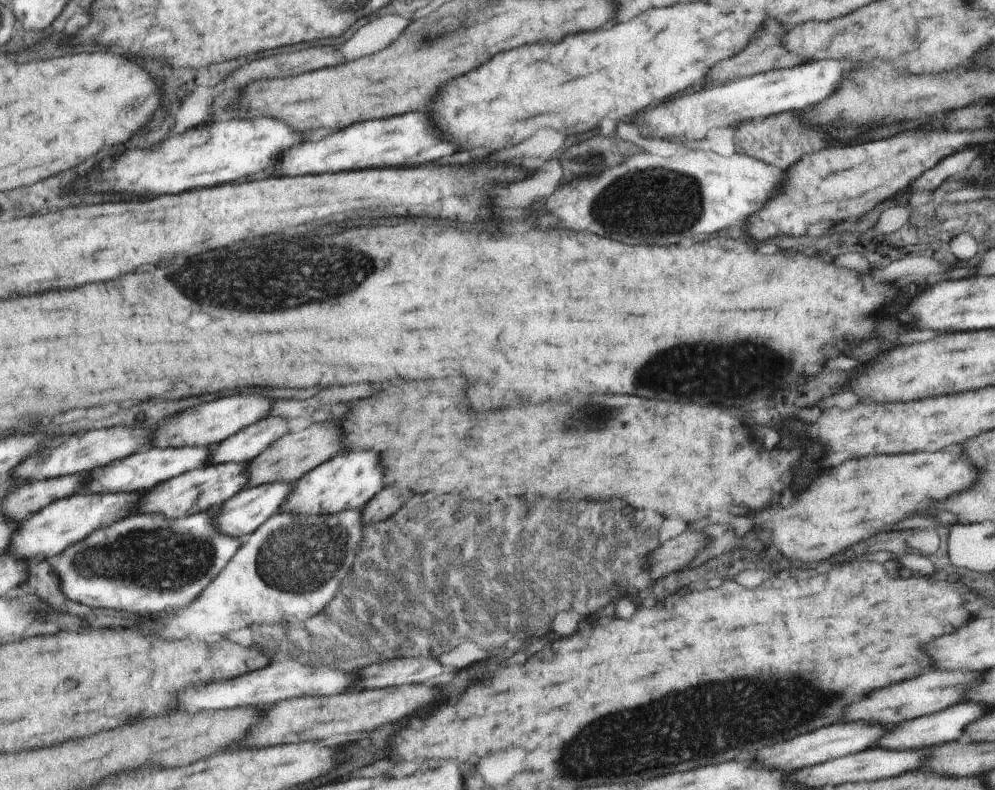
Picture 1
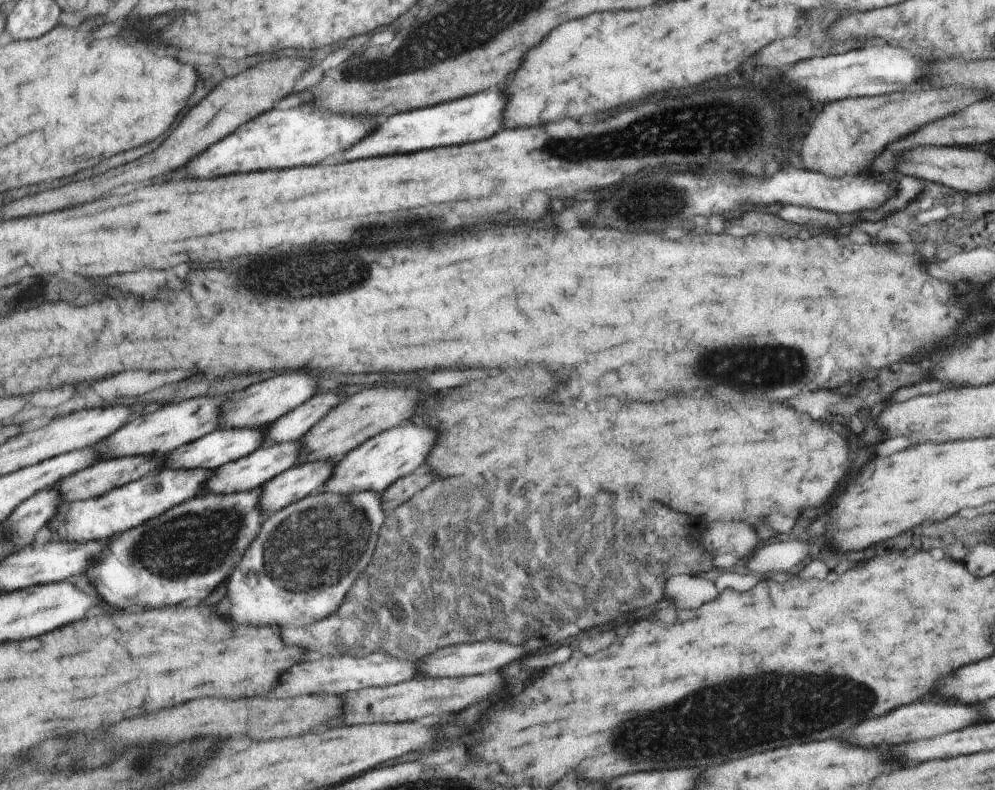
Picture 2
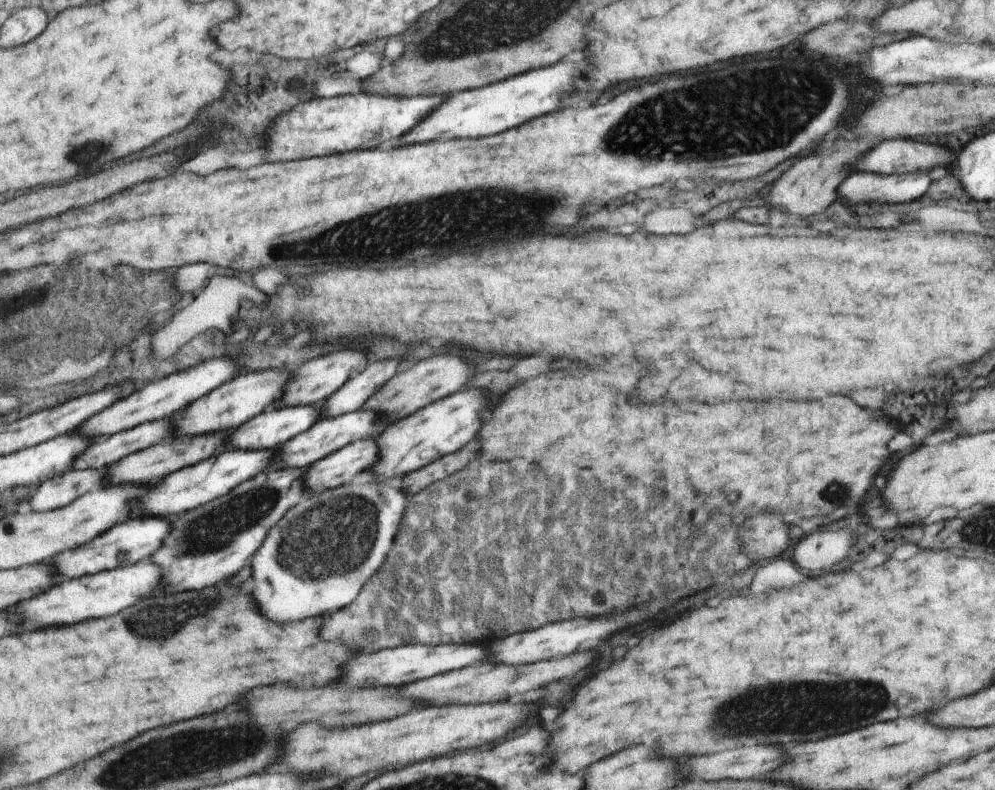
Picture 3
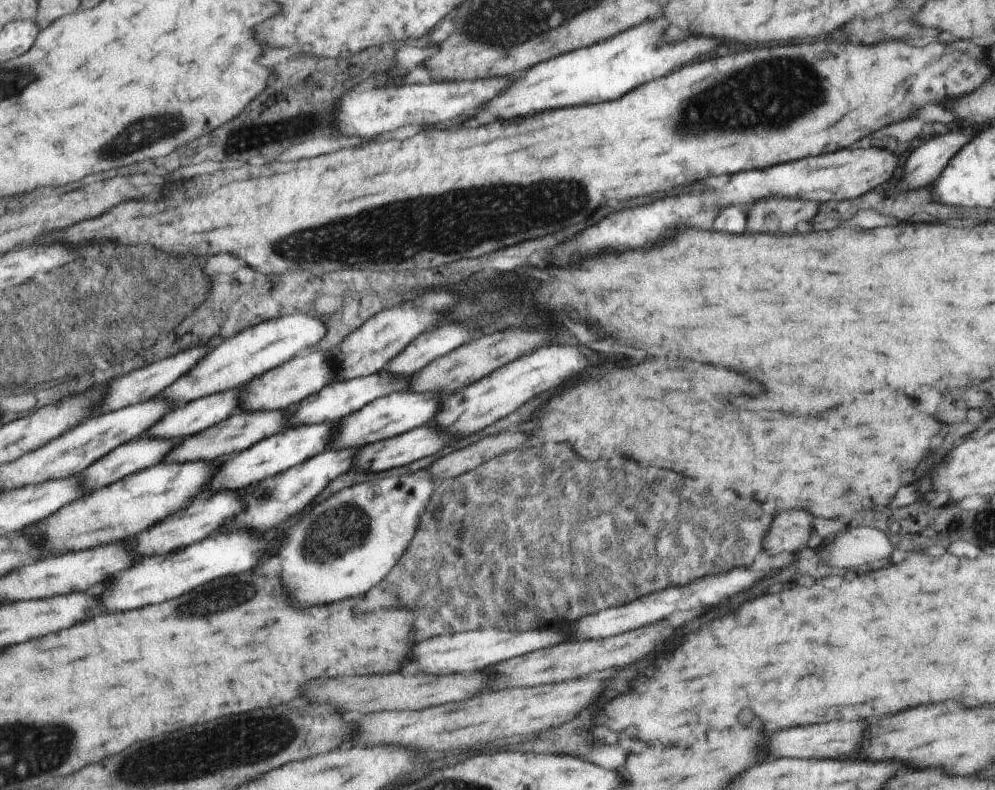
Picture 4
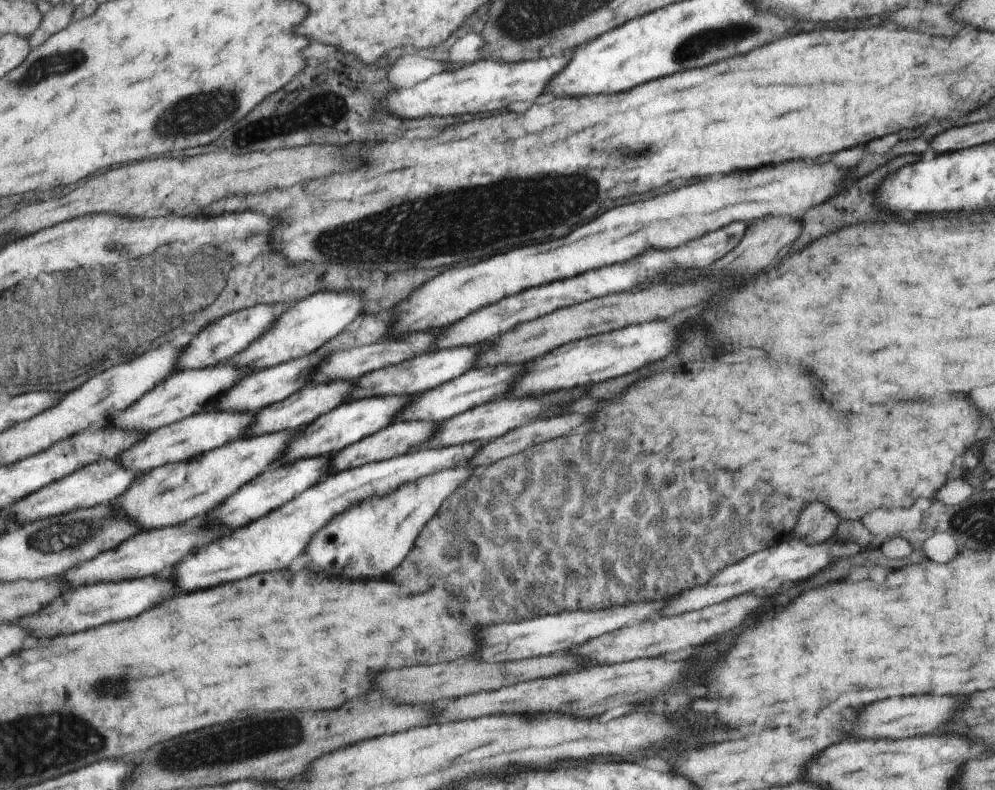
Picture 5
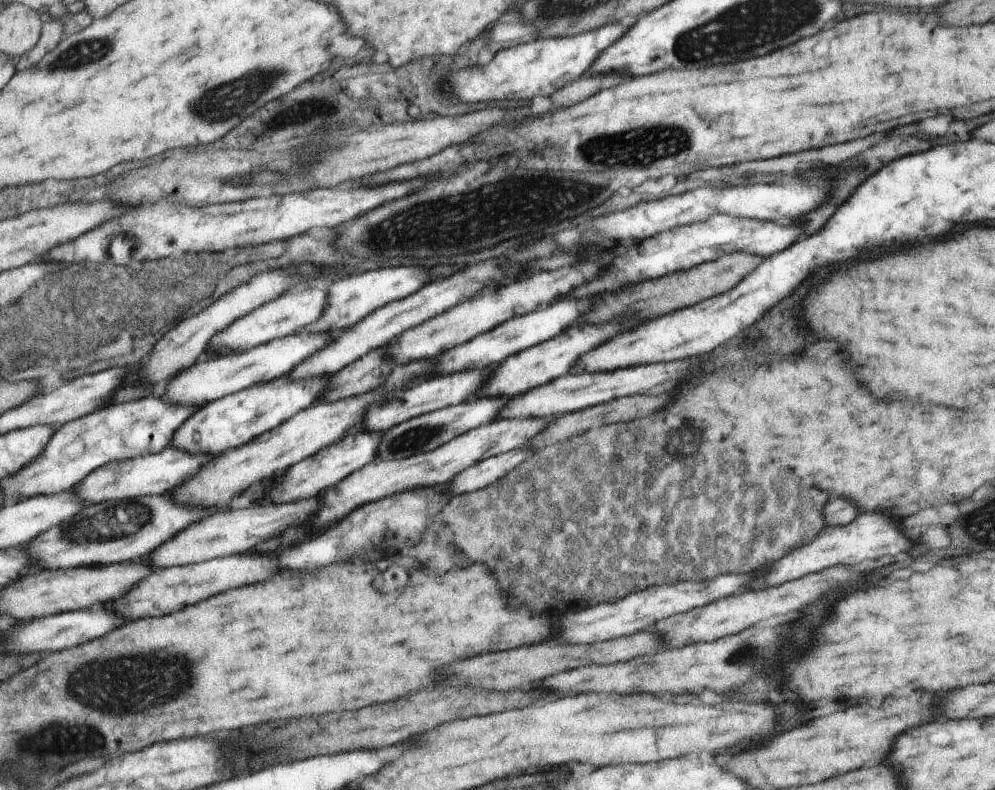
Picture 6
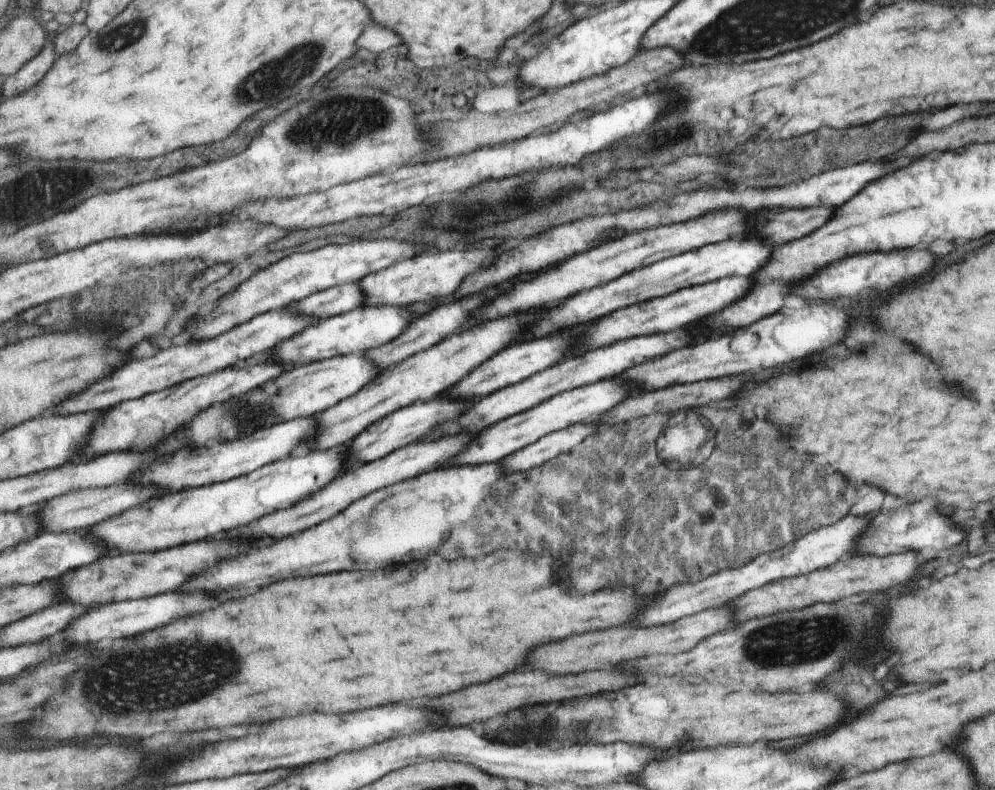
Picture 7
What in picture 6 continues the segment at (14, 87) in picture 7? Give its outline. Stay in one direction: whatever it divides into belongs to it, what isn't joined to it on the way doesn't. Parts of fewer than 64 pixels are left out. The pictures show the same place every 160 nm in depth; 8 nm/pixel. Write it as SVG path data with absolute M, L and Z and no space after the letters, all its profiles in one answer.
M53 18L52 21L44 23L42 37L39 39L38 44L29 53L16 60L17 70L27 70L33 65L37 65L43 57L49 55L52 50L60 45L65 35L66 27L61 20Z

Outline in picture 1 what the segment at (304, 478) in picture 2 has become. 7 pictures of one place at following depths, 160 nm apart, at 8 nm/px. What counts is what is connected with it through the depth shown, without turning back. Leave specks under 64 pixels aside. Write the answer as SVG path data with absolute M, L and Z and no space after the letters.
M267 483L252 489L243 489L233 498L227 499L220 507L213 507L211 510L218 510L216 526L226 535L231 537L247 536L253 534L264 522L267 522L273 515L280 512L280 506L285 502L288 494L291 494L293 483Z

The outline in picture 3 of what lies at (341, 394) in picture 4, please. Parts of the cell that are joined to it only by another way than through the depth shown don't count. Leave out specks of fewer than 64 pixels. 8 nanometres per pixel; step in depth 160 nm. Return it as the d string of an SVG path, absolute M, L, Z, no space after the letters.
M305 405L302 407L269 408L259 416L254 416L248 423L241 428L233 430L226 438L226 446L237 450L261 451L262 449L278 450L288 440L295 438L295 435L305 432L317 421L323 419L320 414L319 405Z

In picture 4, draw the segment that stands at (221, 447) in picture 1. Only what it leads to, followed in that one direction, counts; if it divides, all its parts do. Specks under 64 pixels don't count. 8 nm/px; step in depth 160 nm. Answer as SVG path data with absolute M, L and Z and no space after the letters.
M443 326L431 332L423 332L419 338L410 342L403 352L400 352L387 364L387 370L399 377L412 377L433 358L445 356L445 352L455 350L459 344L465 344L471 340L473 330L467 330L463 326Z

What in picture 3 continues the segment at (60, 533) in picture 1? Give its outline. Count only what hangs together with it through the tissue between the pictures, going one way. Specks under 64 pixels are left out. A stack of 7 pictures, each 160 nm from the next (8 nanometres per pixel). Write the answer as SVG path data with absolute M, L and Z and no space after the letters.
M275 449L247 452L225 450L219 456L211 456L211 458L191 465L189 468L183 467L179 472L163 477L159 484L151 486L151 490L147 490L147 498L143 498L143 502L135 502L135 506L132 508L135 512L133 516L139 514L139 516L167 519L193 510L209 501L228 495L241 483L269 470L274 464L275 457L278 457Z

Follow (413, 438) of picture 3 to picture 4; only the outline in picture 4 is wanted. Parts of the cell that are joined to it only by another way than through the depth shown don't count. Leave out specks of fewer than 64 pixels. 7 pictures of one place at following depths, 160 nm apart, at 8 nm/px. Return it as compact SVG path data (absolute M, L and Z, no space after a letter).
M549 346L539 348L531 354L525 354L523 358L517 358L511 362L511 366L503 366L503 370L495 370L491 378L483 378L475 382L475 386L467 386L467 390L461 390L457 394L451 394L443 400L440 411L436 417L425 426L437 428L449 437L467 438L471 434L477 434L479 430L485 430L487 426L495 424L499 418L507 416L515 408L519 408L529 398L547 392L561 382L573 378L573 370L585 370L593 360L581 356L571 346Z

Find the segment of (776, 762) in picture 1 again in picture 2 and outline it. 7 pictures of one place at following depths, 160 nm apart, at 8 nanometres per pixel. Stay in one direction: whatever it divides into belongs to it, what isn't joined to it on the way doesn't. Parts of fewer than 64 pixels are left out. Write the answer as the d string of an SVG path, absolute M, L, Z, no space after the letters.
M921 702L911 706L901 706L899 710L891 710L891 714L883 714L883 718L869 718L867 722L859 722L851 734L845 736L845 742L859 742L859 746L891 746L907 740L919 740L919 738L931 738L937 734L945 734L951 730L965 728L967 724L977 722L979 712L971 706L947 706L947 704L935 704L935 702Z

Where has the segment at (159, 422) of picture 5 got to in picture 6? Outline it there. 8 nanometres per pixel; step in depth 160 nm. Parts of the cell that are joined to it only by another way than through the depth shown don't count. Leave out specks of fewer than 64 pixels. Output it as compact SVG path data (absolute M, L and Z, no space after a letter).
M299 333L272 340L250 351L239 351L225 357L217 356L211 360L203 357L193 367L175 375L175 378L169 382L163 398L171 398L171 402L181 406L205 406L217 398L225 398L233 393L285 376L336 338L334 333Z

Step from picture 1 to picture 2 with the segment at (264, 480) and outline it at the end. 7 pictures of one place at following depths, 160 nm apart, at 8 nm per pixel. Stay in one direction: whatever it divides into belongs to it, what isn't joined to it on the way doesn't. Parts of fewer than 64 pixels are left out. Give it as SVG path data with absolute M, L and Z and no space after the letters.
M363 388L363 392L347 398L332 408L331 414L323 417L313 428L300 438L300 455L297 464L317 461L335 461L358 449L366 439L388 431L409 416L413 416L419 404L417 392L401 388Z

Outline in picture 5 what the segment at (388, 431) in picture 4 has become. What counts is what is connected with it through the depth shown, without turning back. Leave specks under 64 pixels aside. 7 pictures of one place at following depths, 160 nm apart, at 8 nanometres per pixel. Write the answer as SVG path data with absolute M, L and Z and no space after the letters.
M499 366L499 368L464 372L463 376L459 378L454 378L448 383L432 388L420 395L415 395L414 401L411 401L410 405L400 414L399 421L404 423L407 421L442 423L458 414L491 402L493 398L497 398L501 392L505 392L511 386L513 376L519 372L521 372L521 366Z

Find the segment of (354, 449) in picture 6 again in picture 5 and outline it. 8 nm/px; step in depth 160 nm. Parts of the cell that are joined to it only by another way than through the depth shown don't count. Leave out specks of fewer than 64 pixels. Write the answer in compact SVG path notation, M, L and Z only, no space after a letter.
M334 456L313 457L312 459L301 459L286 465L271 466L259 478L255 478L249 484L242 486L238 490L239 494L235 494L235 498L226 498L227 502L223 502L223 506L215 508L209 514L209 520L215 526L225 526L225 528L233 528L233 530L243 528L243 526L255 522L257 518L267 516L269 512L277 510L279 506L283 506L291 498L295 498L299 494L302 495L309 487L315 486L325 474L329 474L333 461Z

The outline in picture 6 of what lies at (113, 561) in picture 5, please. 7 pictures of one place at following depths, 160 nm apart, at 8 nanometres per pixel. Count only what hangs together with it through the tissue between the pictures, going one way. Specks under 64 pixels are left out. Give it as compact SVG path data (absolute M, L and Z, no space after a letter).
M302 500L294 503L285 503L283 506L277 504L263 504L263 506L248 506L247 508L235 508L217 512L209 518L203 518L203 522L195 522L191 530L183 530L179 538L171 538L167 546L159 546L155 554L149 554L145 562L155 568L171 568L171 566L183 566L183 564L195 564L195 562L207 562L213 558L225 558L231 554L247 552L255 548L255 544L269 540L269 536L279 536L289 526L301 526L305 524L305 518L317 510L317 500Z

